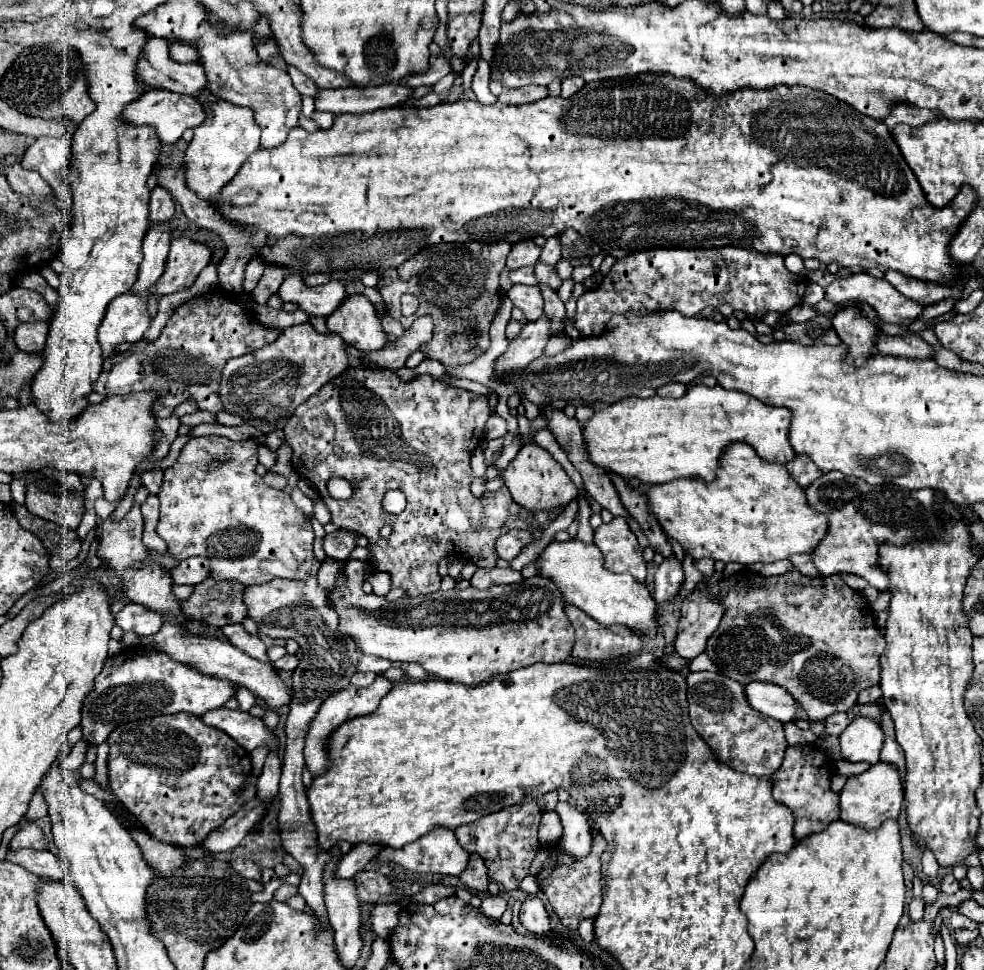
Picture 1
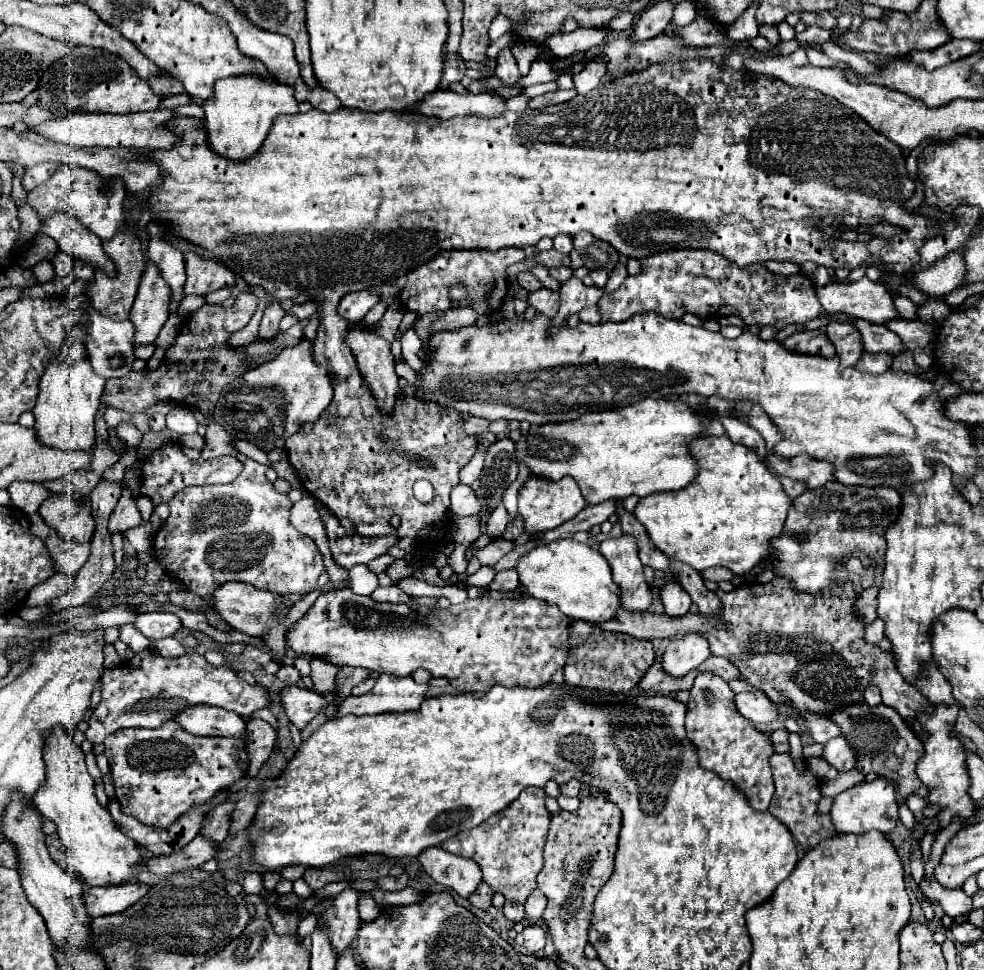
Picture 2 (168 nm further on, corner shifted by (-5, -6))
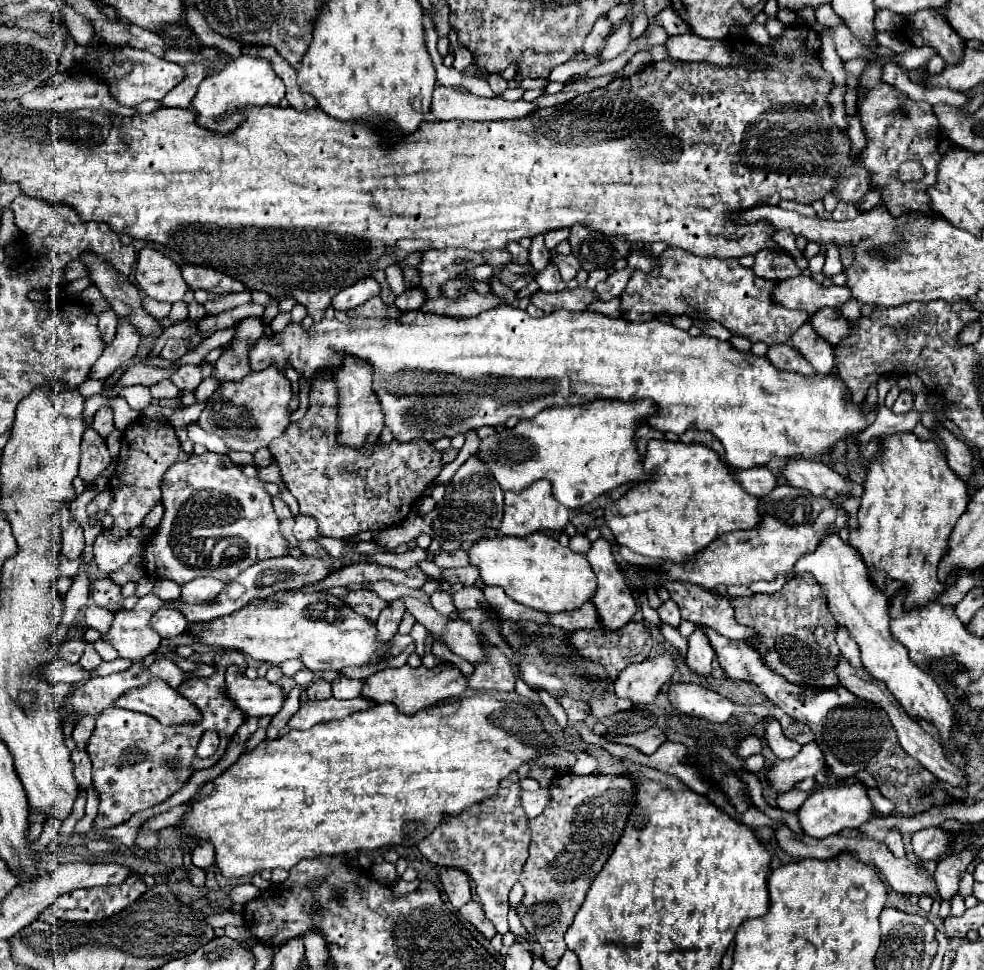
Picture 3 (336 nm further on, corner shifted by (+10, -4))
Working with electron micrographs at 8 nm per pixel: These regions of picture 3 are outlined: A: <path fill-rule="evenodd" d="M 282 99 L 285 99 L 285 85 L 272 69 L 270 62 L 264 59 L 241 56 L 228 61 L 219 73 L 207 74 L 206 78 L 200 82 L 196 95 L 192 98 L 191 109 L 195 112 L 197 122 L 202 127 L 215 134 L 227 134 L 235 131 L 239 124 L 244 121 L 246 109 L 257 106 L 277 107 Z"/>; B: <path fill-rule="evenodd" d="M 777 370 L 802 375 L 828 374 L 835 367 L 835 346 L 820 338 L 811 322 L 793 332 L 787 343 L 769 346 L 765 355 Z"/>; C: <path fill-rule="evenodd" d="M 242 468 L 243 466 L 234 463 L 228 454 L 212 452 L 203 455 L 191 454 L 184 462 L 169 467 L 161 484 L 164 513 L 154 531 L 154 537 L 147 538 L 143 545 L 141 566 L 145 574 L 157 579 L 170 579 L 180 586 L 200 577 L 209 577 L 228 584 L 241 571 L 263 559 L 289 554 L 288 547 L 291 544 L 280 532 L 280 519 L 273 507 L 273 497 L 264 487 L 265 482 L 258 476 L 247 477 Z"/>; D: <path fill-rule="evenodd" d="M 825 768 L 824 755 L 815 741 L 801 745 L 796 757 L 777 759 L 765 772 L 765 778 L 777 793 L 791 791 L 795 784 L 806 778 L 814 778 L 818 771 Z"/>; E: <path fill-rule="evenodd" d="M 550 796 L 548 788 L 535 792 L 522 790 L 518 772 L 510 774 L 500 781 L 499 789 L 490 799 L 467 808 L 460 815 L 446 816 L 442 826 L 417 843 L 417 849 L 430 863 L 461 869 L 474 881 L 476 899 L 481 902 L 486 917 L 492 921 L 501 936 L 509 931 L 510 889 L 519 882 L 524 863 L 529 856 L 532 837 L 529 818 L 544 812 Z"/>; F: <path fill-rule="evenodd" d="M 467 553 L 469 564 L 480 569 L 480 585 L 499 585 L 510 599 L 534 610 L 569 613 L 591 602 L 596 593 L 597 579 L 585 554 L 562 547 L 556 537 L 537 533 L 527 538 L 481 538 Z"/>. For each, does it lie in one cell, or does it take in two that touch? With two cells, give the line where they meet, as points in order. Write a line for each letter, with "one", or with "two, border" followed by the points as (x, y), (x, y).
A: one
B: two, border (788, 345), (796, 349), (815, 371)
C: one
D: one
E: two, border (521, 789), (520, 800), (528, 818)
F: one

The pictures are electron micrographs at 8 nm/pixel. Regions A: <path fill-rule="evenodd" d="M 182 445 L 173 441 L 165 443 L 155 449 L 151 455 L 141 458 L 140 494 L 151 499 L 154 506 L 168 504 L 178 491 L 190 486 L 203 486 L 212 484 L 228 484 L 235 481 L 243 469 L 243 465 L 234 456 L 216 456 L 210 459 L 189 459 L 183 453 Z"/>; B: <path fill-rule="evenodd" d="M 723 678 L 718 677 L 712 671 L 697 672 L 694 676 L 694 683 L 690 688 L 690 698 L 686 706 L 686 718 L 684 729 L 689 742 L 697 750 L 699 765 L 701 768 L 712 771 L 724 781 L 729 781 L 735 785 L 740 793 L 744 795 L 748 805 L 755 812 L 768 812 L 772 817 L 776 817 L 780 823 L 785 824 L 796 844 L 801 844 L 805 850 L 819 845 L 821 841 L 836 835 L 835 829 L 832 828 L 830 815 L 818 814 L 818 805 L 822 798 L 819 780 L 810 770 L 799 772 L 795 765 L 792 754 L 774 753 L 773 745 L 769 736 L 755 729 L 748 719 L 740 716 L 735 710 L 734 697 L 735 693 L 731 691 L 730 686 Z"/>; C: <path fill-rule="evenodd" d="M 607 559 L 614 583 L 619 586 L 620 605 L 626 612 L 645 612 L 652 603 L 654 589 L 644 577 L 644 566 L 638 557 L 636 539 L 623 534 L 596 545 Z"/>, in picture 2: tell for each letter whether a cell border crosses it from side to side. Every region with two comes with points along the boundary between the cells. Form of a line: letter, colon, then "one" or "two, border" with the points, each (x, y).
A: one
B: two, border (774, 753), (768, 759), (773, 781), (773, 794), (769, 801), (768, 811)
C: one

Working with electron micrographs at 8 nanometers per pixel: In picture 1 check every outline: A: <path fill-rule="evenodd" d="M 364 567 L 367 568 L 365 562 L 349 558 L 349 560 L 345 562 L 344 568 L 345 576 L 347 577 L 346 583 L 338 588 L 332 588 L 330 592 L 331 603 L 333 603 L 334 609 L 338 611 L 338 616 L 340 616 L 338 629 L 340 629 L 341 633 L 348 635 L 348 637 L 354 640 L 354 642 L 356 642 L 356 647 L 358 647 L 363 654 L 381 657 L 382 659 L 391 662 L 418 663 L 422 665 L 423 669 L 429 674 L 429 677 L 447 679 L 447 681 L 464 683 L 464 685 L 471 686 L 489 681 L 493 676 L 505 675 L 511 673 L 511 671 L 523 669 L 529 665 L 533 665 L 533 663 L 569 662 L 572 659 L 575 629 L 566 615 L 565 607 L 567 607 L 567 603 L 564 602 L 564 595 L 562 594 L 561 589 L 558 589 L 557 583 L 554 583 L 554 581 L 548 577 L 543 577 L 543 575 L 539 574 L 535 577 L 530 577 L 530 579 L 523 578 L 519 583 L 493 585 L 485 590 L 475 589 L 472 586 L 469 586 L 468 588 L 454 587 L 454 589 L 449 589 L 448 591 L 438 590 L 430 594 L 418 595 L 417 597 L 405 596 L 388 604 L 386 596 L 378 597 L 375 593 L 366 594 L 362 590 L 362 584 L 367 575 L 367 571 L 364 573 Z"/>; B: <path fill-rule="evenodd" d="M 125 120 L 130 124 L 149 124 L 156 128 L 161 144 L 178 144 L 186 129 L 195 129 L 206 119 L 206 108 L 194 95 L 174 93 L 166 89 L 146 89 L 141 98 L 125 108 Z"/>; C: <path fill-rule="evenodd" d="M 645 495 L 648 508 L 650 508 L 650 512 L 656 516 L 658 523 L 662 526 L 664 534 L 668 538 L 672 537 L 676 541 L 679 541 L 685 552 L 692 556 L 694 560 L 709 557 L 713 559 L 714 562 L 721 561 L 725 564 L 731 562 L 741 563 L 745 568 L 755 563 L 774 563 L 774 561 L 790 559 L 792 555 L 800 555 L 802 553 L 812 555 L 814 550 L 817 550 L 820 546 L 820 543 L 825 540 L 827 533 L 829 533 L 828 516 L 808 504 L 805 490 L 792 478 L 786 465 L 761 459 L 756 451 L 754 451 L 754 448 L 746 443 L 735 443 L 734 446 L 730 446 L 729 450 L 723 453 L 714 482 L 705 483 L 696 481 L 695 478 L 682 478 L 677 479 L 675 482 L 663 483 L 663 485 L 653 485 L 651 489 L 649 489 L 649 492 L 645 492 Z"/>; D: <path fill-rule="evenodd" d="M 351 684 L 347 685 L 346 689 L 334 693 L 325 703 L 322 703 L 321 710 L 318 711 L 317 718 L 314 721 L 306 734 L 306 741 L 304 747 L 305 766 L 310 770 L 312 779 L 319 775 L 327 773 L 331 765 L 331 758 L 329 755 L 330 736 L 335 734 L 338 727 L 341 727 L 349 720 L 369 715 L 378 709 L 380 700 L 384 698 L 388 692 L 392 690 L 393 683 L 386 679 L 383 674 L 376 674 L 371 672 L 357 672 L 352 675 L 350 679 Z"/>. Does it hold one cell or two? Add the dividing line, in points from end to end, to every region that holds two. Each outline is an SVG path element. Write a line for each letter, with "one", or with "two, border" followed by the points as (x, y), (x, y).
A: one
B: one
C: one
D: two, border (377, 674), (367, 686), (350, 684)

